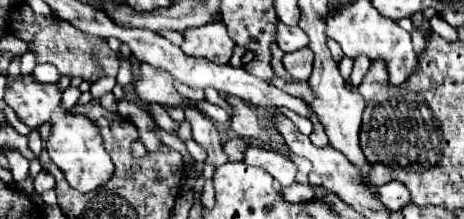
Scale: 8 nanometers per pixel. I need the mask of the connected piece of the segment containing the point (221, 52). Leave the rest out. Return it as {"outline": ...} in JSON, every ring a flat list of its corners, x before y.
{"outline":[[212,22,198,28,188,28,184,32,184,44,180,46,184,54,194,58,210,58,212,62,226,64,232,56,234,42,226,32,224,22]]}

